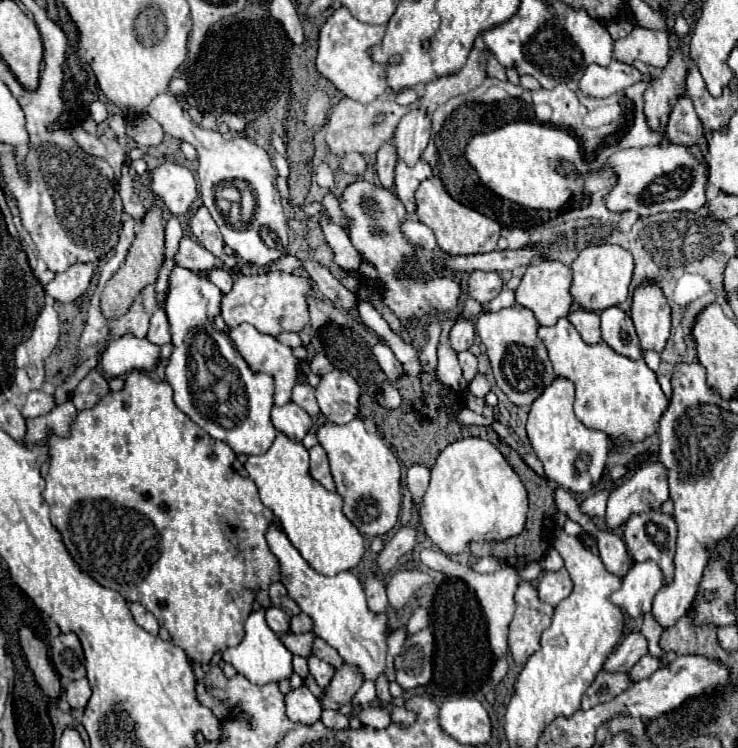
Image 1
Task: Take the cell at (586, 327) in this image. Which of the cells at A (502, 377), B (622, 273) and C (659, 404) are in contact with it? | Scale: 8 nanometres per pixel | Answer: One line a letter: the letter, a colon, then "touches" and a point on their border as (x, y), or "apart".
A: apart
B: touches (588, 309)
C: touches (580, 334)

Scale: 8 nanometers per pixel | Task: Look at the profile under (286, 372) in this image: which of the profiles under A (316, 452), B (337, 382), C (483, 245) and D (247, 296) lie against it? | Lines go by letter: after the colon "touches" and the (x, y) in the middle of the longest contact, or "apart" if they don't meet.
A: apart
B: apart
C: apart
D: touches (254, 327)

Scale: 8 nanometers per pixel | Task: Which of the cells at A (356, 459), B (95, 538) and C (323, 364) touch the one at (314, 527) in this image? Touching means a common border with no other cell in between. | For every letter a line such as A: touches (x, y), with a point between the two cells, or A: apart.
A: touches (348, 517)
B: touches (263, 503)
C: apart

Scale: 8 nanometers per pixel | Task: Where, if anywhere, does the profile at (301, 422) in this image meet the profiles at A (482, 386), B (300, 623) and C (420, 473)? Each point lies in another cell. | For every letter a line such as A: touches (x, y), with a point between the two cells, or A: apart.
A: apart
B: apart
C: apart

